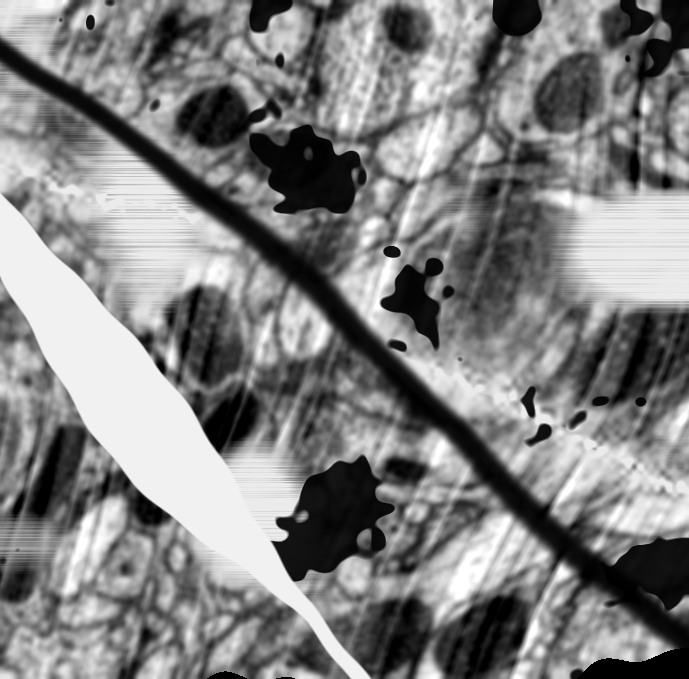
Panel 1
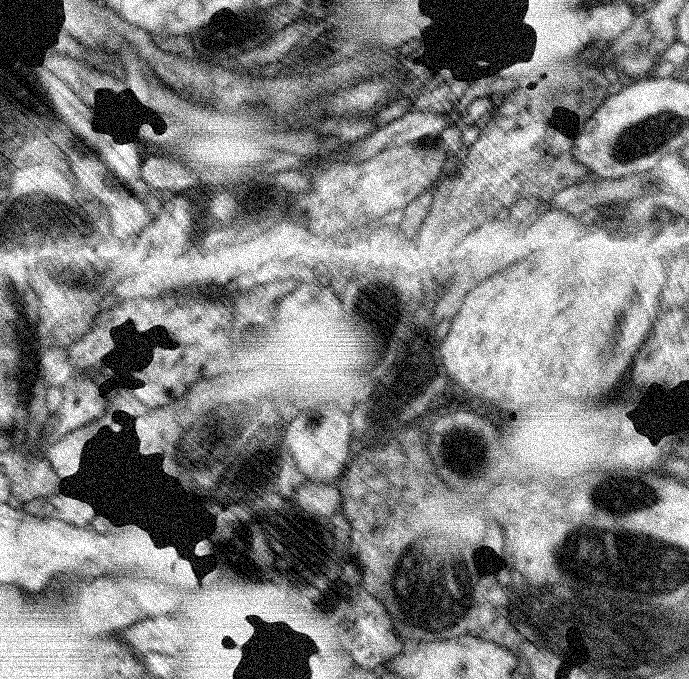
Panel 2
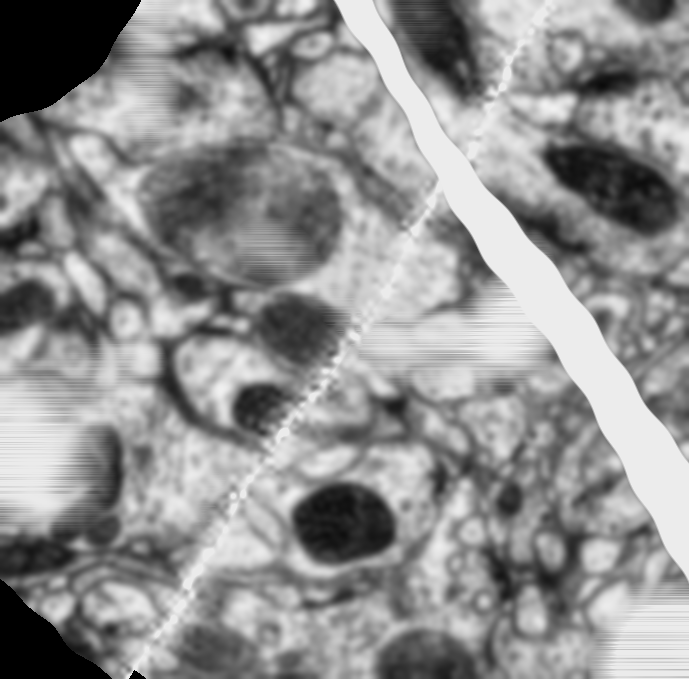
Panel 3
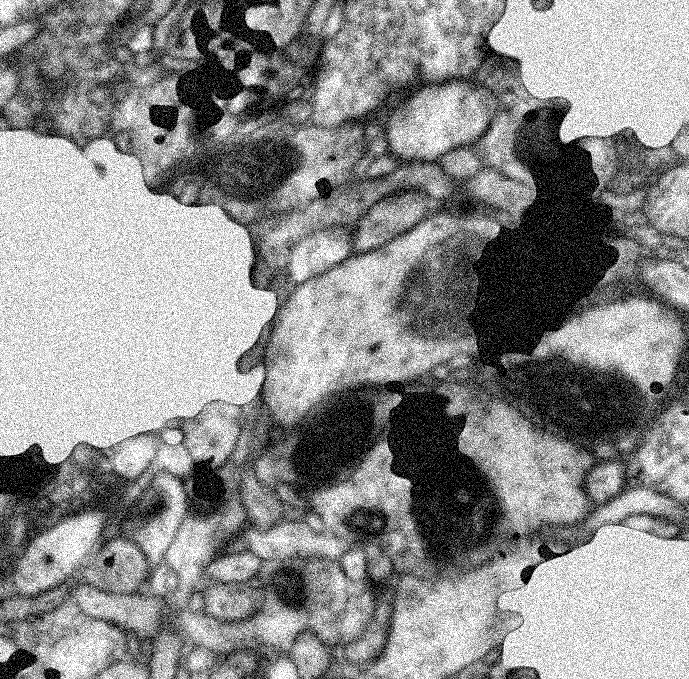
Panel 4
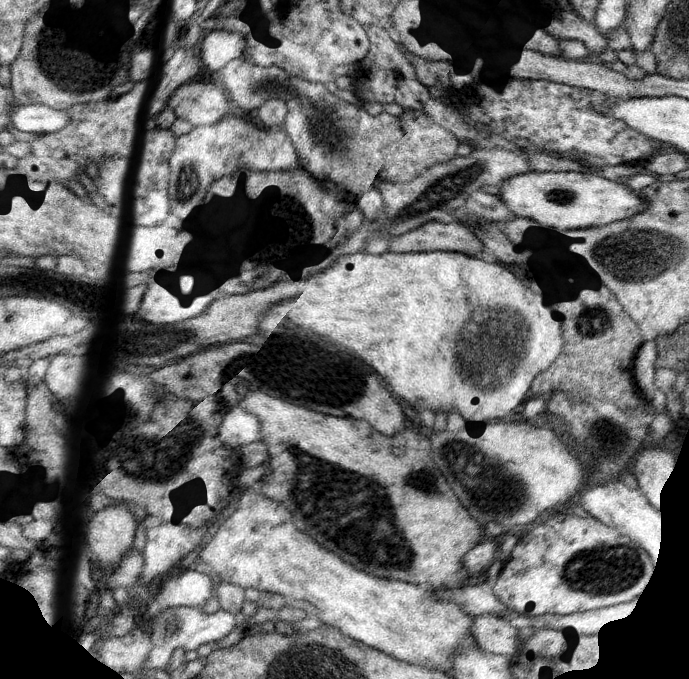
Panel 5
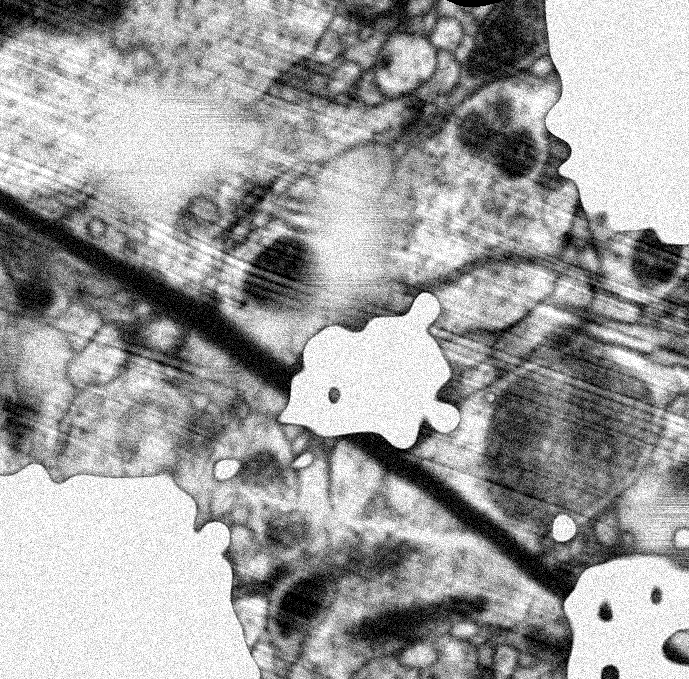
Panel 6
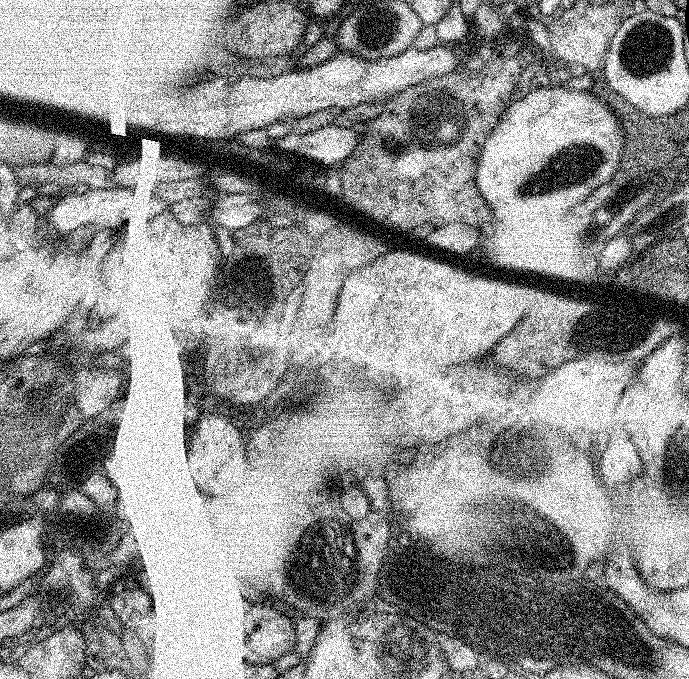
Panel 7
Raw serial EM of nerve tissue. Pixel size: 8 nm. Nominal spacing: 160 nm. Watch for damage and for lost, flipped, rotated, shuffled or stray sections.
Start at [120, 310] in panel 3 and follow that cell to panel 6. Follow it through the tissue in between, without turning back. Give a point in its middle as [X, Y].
[574, 289]

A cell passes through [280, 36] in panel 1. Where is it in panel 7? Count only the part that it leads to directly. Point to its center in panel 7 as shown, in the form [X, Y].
[272, 28]

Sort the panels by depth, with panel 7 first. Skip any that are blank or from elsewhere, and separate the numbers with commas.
7, 2, 5, 4, 1, 6, 3

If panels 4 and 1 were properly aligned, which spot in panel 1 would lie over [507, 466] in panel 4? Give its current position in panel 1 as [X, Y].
[550, 468]

